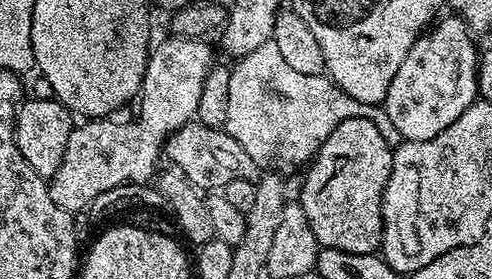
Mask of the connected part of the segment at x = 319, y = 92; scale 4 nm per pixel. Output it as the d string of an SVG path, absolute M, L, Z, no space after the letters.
M271 41L262 44L262 48L254 48L254 52L235 65L231 67L230 101L223 129L242 144L261 168L303 167L315 157L342 120L373 117L373 106L346 96L331 78L290 68L278 53L278 44Z

